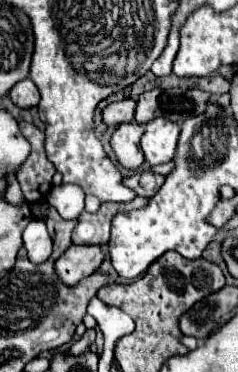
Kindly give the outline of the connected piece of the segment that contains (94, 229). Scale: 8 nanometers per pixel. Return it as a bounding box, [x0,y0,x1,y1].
[73,196,149,246]

